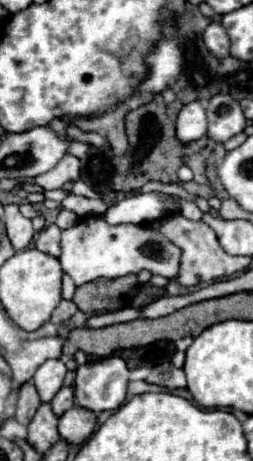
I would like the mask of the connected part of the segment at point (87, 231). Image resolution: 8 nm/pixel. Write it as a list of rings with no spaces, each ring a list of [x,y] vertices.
[[[91,215],[63,231],[59,261],[75,285],[83,285],[99,277],[117,279],[139,271],[151,271],[153,275],[175,279],[179,273],[181,249],[149,225],[109,225],[101,215]]]

